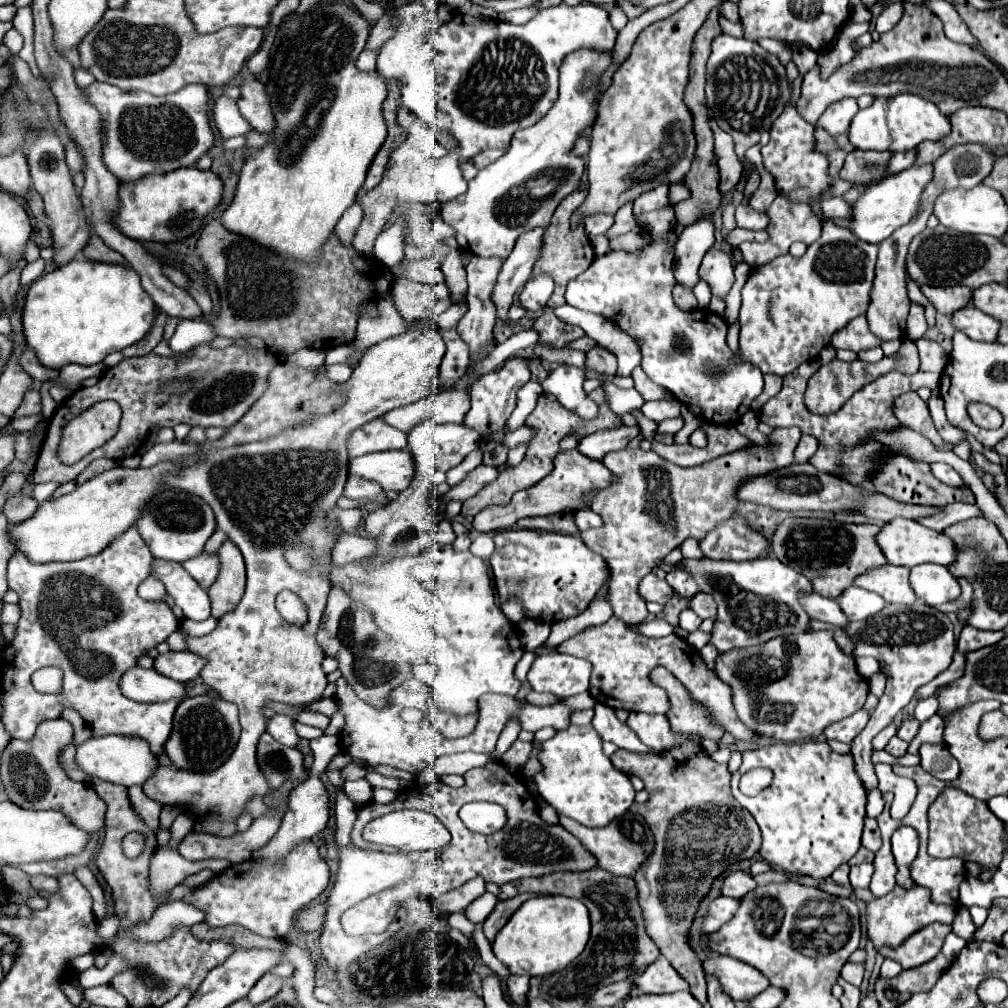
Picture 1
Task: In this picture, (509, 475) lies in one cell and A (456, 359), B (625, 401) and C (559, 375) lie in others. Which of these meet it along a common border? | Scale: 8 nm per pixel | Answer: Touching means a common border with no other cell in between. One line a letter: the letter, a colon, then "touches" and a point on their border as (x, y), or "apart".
A: apart
B: touches (605, 402)
C: touches (574, 411)

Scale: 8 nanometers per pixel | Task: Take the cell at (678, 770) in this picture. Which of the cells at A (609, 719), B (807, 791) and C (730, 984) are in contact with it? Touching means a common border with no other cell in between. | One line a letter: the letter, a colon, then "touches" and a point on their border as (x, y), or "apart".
A: touches (634, 751)
B: touches (747, 811)
C: touches (703, 967)

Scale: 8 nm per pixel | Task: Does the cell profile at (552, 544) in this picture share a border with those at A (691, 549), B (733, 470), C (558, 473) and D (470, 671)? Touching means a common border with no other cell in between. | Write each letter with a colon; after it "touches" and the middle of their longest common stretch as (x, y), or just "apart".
A: apart
B: touches (599, 555)
C: touches (504, 529)
D: touches (493, 582)

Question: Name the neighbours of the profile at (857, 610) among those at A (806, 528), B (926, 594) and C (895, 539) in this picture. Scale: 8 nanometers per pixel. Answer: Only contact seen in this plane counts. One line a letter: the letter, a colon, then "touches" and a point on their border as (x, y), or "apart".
A: touches (845, 589)
B: apart
C: apart

